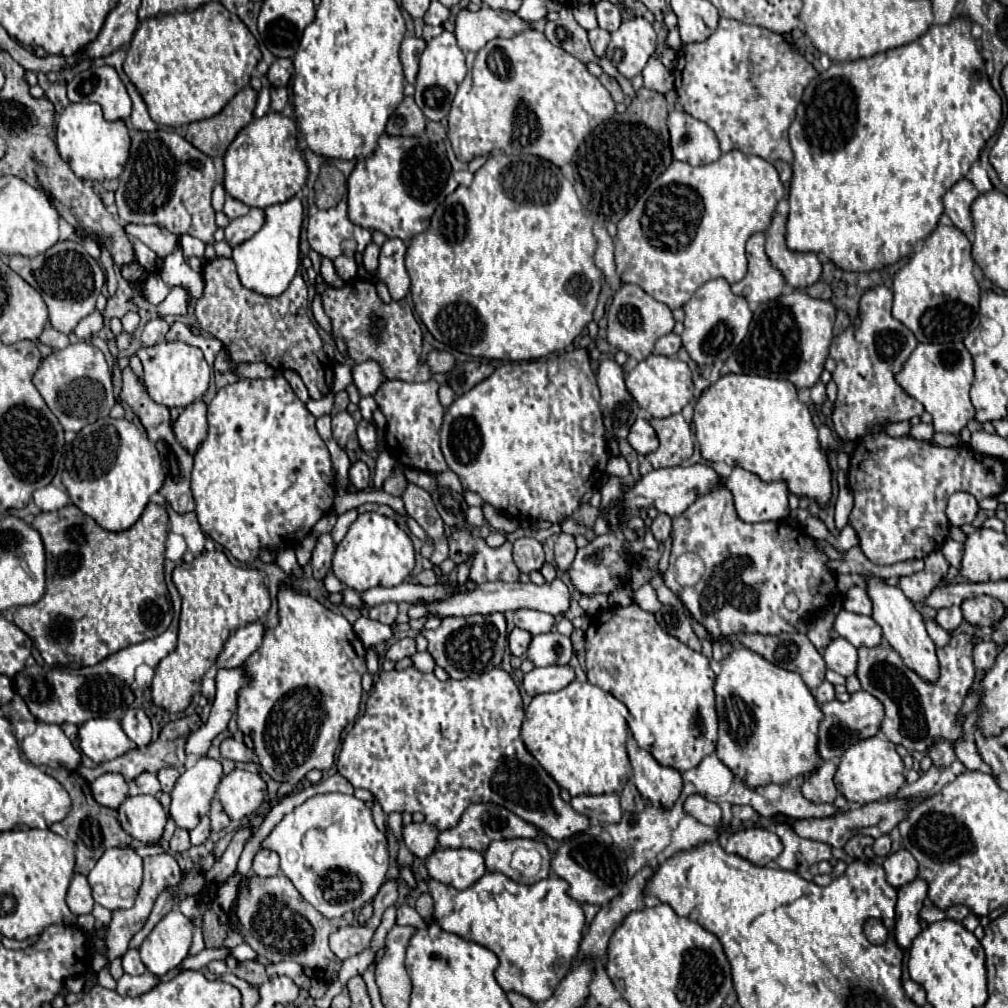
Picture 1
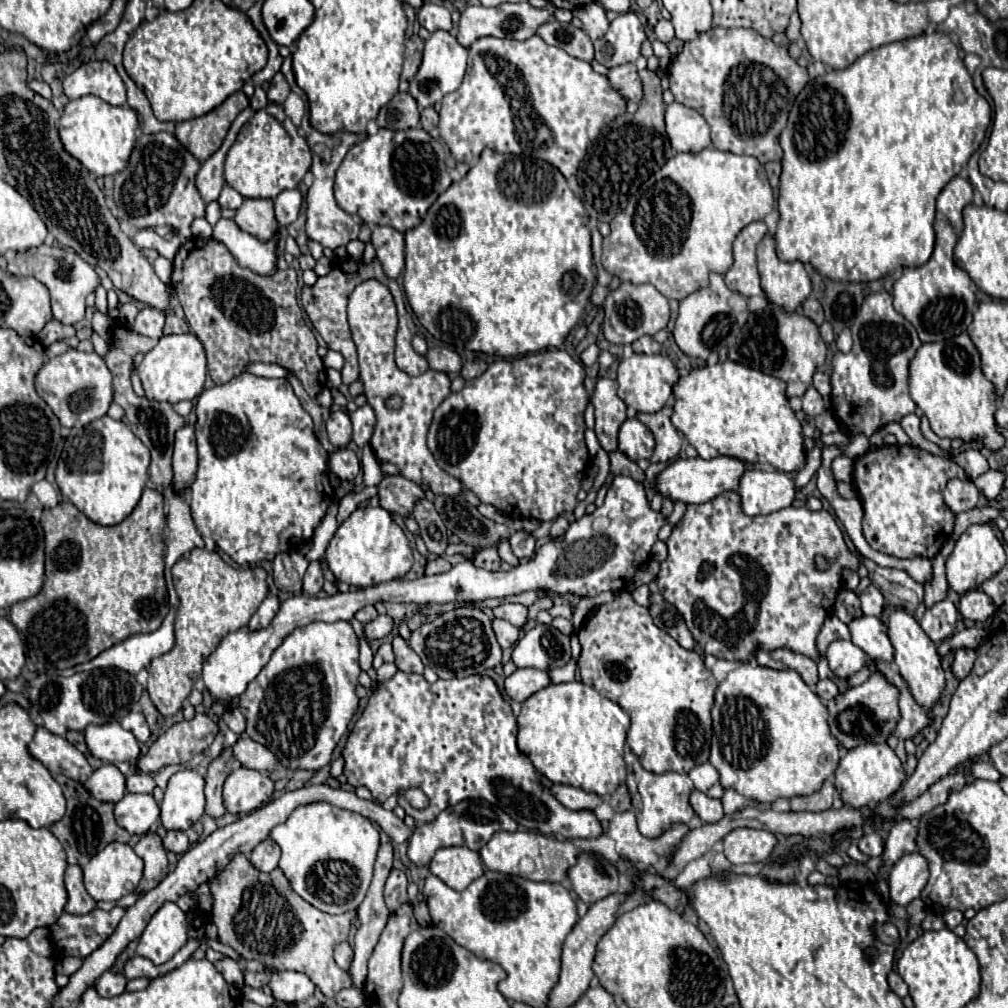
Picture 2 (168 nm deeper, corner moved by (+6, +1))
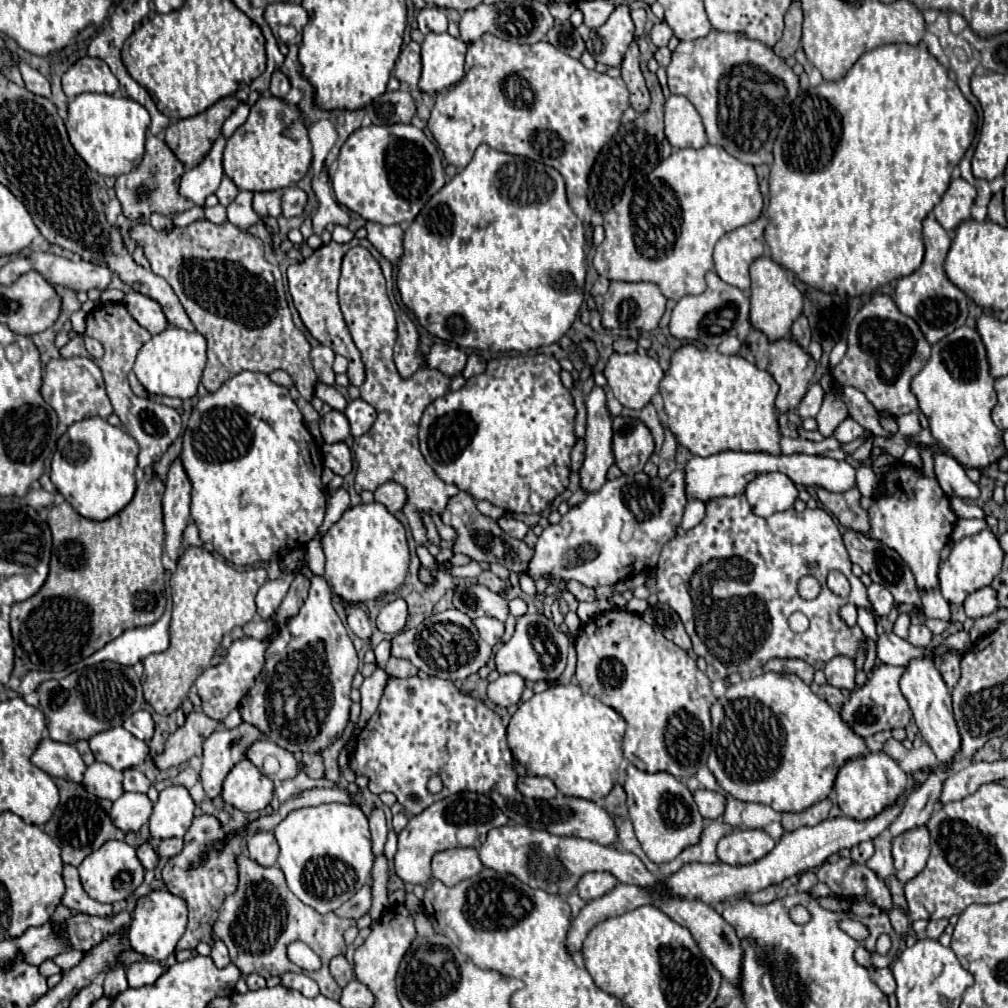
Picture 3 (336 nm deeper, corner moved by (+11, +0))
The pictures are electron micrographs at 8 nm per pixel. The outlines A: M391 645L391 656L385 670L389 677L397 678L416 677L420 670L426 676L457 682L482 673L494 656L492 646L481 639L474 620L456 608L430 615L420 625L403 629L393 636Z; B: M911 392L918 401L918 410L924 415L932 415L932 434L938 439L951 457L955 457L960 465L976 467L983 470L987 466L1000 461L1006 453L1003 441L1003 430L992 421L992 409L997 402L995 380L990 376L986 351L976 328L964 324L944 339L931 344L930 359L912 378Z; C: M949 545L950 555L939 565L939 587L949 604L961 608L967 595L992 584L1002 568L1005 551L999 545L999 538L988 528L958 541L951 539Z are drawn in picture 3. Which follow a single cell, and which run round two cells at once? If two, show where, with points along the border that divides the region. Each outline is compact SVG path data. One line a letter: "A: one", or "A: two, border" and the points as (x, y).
A: two, border (391, 656), (406, 658), (419, 669)
B: one
C: one

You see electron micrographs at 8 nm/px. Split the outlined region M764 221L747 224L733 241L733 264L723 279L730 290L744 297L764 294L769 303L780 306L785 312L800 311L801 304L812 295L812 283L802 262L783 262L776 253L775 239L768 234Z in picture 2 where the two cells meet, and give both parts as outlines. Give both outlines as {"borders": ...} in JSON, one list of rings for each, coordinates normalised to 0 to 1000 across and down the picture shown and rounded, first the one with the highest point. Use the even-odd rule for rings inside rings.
{"borders":[[[[758,219],[741,222],[727,239],[727,262],[720,268],[717,277],[724,288],[731,289],[738,295],[758,292],[754,282],[754,272],[750,260],[750,246],[762,225]]],[[[759,233],[750,246],[750,260],[754,272],[754,282],[763,301],[774,304],[779,310],[794,309],[795,302],[806,293],[806,281],[796,260],[777,260],[770,251],[769,237]]]]}

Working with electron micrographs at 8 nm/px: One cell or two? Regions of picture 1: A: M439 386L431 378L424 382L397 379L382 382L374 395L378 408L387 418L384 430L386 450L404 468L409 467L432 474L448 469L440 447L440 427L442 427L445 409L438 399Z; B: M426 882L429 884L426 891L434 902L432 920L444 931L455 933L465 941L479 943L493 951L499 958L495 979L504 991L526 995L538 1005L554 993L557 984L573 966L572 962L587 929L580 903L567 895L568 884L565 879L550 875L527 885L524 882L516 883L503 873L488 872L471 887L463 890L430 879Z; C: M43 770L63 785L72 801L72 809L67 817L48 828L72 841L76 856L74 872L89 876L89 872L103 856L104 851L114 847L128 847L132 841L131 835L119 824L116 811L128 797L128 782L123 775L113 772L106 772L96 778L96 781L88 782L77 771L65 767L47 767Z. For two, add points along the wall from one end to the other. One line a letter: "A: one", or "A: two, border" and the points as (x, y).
A: one
B: one
C: two, border (90, 782), (90, 792), (93, 798), (103, 806), (115, 810)

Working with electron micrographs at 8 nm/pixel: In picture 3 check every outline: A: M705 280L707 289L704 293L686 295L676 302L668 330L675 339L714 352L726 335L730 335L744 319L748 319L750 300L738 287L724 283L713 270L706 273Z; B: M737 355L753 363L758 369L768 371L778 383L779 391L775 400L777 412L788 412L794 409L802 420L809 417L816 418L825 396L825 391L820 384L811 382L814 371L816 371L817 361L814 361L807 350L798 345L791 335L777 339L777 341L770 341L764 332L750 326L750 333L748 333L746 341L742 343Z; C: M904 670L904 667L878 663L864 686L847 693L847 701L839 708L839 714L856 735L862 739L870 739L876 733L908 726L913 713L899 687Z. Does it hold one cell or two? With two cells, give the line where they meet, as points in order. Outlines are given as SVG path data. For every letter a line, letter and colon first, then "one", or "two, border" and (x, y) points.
A: one
B: two, border (811, 382), (797, 404), (796, 409)
C: one

